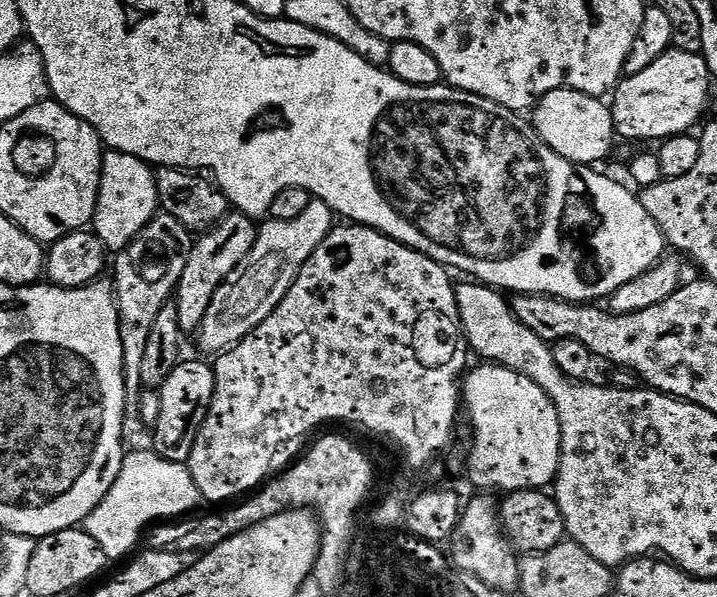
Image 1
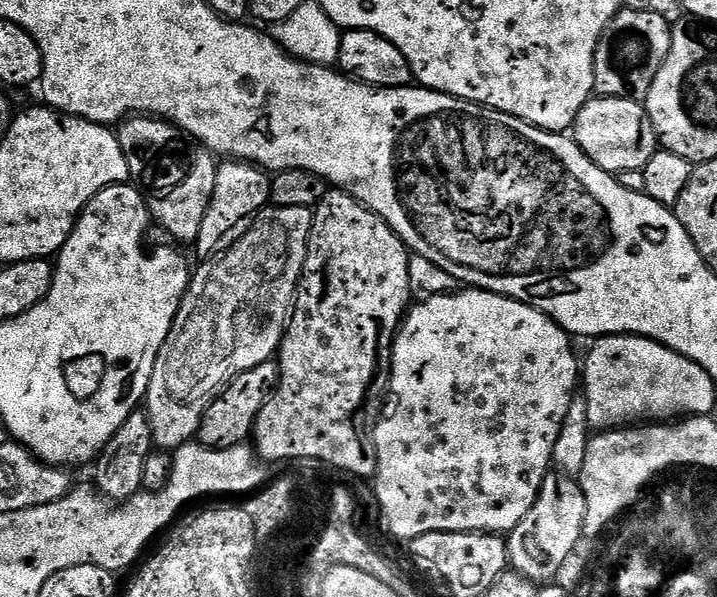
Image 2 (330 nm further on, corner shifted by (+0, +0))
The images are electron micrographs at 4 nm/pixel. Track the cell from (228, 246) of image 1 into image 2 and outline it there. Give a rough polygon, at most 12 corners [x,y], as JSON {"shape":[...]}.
{"shape":[[235,158],[217,163],[214,198],[194,241],[197,261],[220,251],[269,207],[272,176]]}

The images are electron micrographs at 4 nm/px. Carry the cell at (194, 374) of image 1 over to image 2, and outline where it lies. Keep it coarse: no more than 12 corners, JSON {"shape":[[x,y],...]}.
{"shape":[[259,364],[200,416],[205,448],[239,448],[280,380]]}

